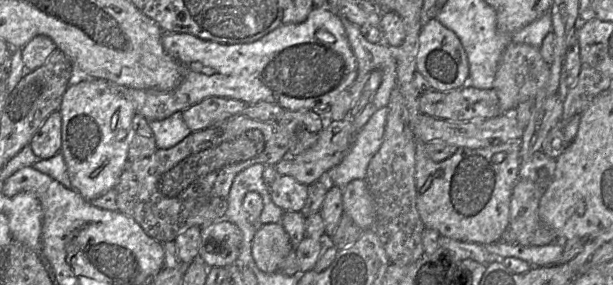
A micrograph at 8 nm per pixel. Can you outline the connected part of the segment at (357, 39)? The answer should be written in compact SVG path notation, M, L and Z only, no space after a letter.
M341 18L350 47L357 61L358 74L370 74L373 70L382 72L382 81L372 97L372 102L377 109L387 107L392 90L397 86L397 47L391 47L385 42L369 42L360 32L360 27L346 18Z

